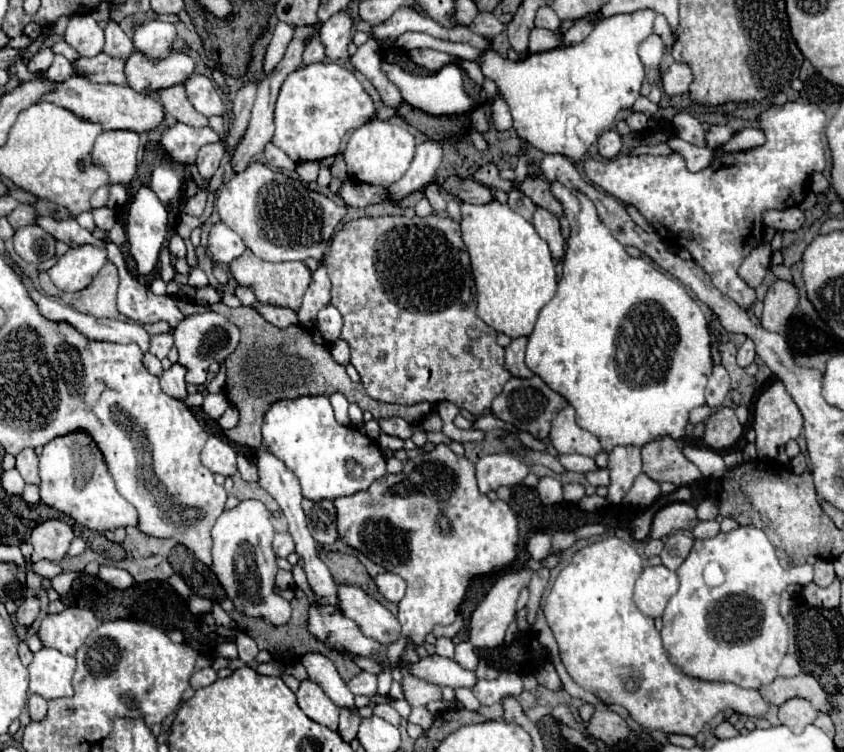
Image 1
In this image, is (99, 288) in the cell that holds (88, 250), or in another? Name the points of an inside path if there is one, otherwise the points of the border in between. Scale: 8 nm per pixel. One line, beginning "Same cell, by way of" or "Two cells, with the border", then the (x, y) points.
Two cells, with the border (46, 272), (59, 290), (75, 293), (89, 286), (99, 273), (99, 270), (108, 261)

